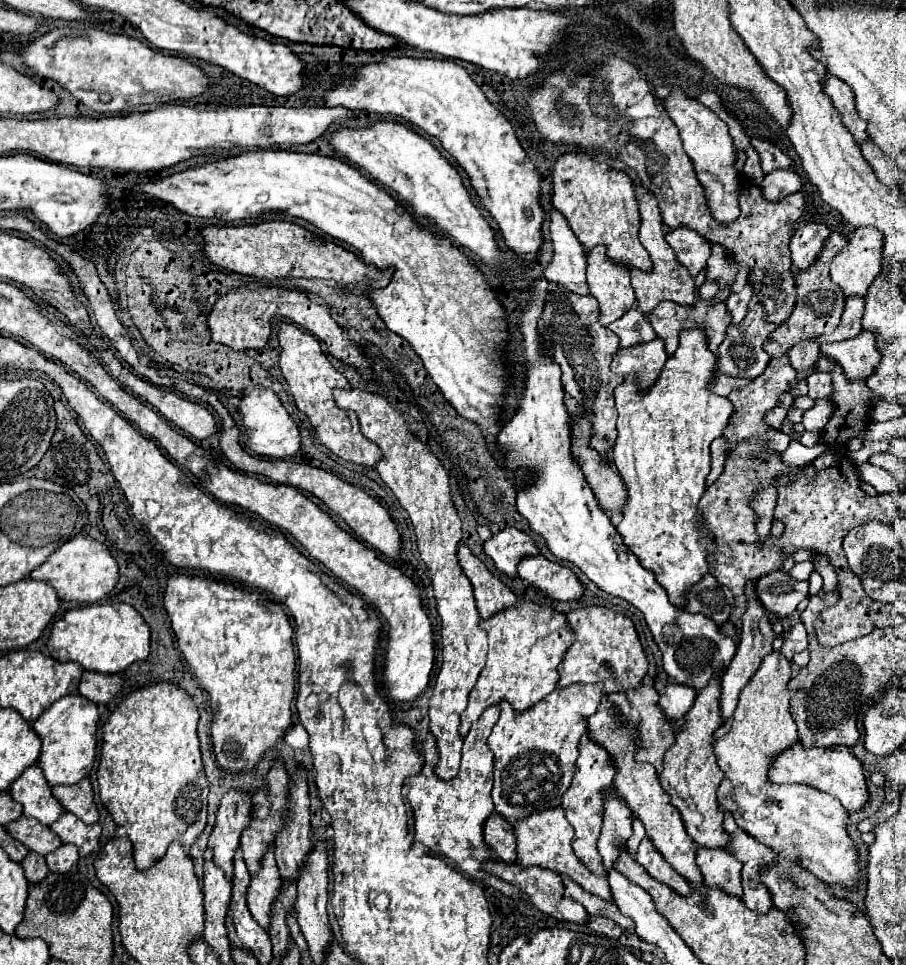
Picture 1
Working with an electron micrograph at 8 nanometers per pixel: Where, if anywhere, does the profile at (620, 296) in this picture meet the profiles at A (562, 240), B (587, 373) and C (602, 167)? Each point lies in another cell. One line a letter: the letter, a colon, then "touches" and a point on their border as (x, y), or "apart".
A: touches (585, 271)
B: touches (599, 309)
C: touches (607, 254)

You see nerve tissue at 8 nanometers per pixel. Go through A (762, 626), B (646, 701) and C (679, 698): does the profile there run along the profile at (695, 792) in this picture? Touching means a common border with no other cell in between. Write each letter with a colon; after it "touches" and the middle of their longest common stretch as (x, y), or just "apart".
A: touches (718, 703)
B: touches (665, 752)
C: touches (690, 707)

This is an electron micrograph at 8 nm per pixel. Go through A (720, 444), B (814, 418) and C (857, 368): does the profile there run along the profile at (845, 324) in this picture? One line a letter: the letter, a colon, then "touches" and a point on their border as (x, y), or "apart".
A: apart
B: apart
C: touches (842, 339)

